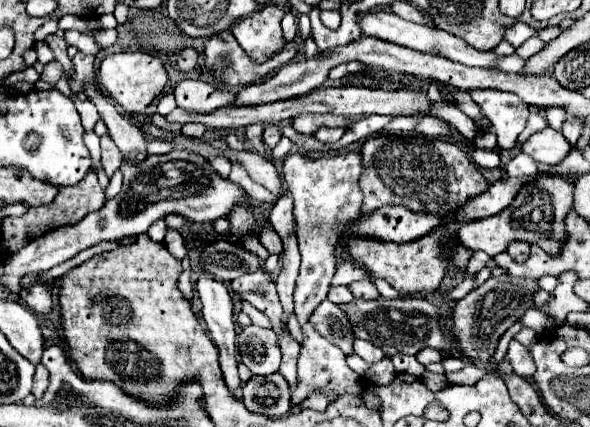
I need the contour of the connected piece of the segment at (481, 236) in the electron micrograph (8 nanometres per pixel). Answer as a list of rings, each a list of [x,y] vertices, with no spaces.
[[[551,175],[539,177],[537,181],[523,187],[523,191],[519,191],[519,195],[515,197],[515,203],[511,203],[509,209],[493,217],[461,225],[457,231],[457,237],[465,247],[473,251],[477,249],[485,251],[491,257],[503,253],[507,245],[515,239],[535,243],[549,255],[557,255],[561,253],[561,243],[565,241],[565,217],[571,211],[571,203],[573,203],[571,181],[565,181],[561,177],[551,177]]]

